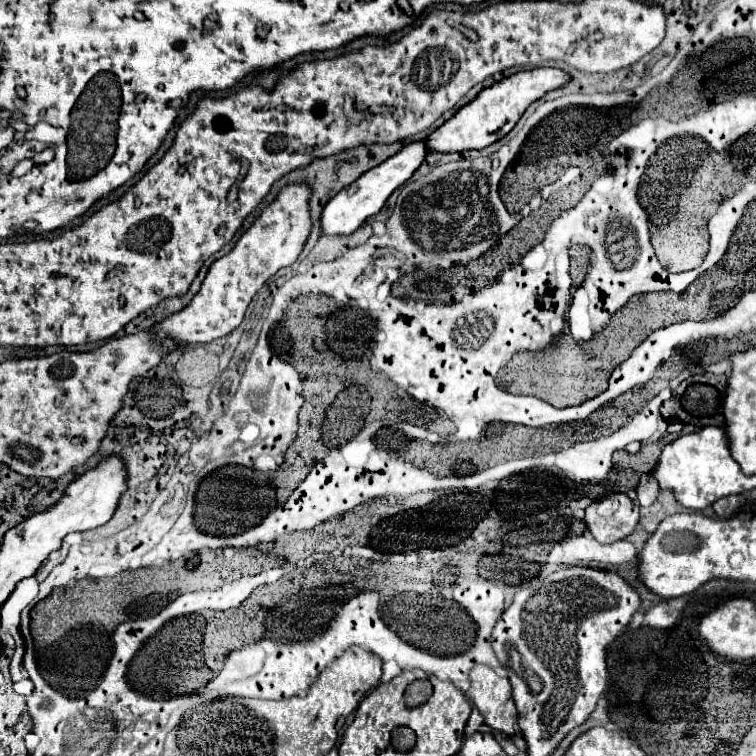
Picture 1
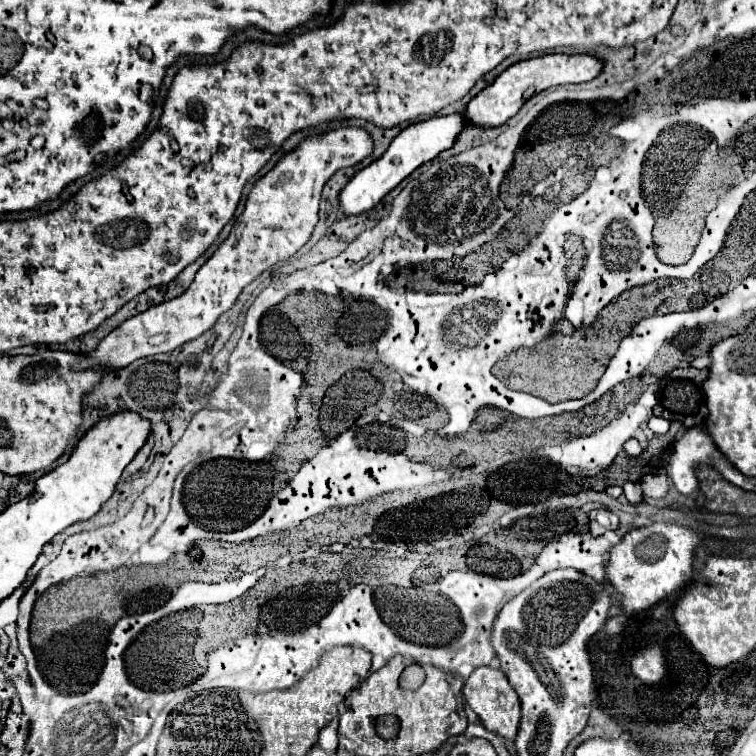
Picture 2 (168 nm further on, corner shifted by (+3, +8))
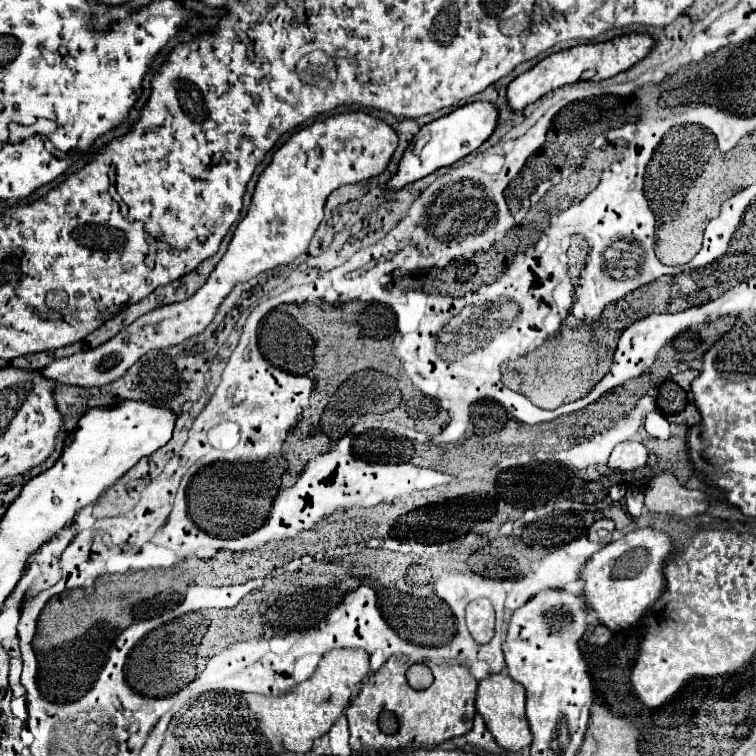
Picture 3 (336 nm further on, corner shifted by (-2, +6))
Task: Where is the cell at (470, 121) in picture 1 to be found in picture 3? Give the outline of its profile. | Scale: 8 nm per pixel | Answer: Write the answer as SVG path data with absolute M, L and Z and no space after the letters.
M625 34L625 36L617 36L613 40L607 42L599 42L599 44L581 44L581 46L573 46L569 50L561 50L555 52L547 58L543 58L539 64L535 64L529 72L517 76L509 88L507 88L507 100L509 106L513 110L523 110L527 104L539 100L541 96L545 96L551 90L561 88L563 84L573 84L577 80L581 80L583 72L593 68L597 70L593 80L605 80L611 78L623 70L629 70L633 64L637 64L639 60L643 60L651 48L655 46L655 38L651 34Z

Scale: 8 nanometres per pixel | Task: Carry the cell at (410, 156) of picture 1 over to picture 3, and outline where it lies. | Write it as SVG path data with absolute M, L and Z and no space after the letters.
M477 100L477 102L455 108L451 114L447 114L443 118L437 118L431 124L425 124L421 128L421 132L417 134L417 138L427 138L427 142L423 146L413 144L413 146L407 148L407 152L405 152L401 164L399 164L397 174L389 182L389 190L395 192L395 190L407 186L409 182L425 178L427 174L431 174L431 172L435 172L443 166L451 166L453 162L471 154L493 134L495 126L497 126L497 118L499 118L499 110L497 110L495 104Z

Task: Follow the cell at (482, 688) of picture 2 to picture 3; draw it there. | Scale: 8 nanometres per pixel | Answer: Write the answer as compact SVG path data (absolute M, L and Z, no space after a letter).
M491 674L489 678L479 682L477 688L477 712L485 718L485 724L489 728L489 732L493 734L495 742L509 750L509 752L519 752L523 748L527 748L533 740L529 724L525 720L525 688L515 682L511 676L507 674Z

